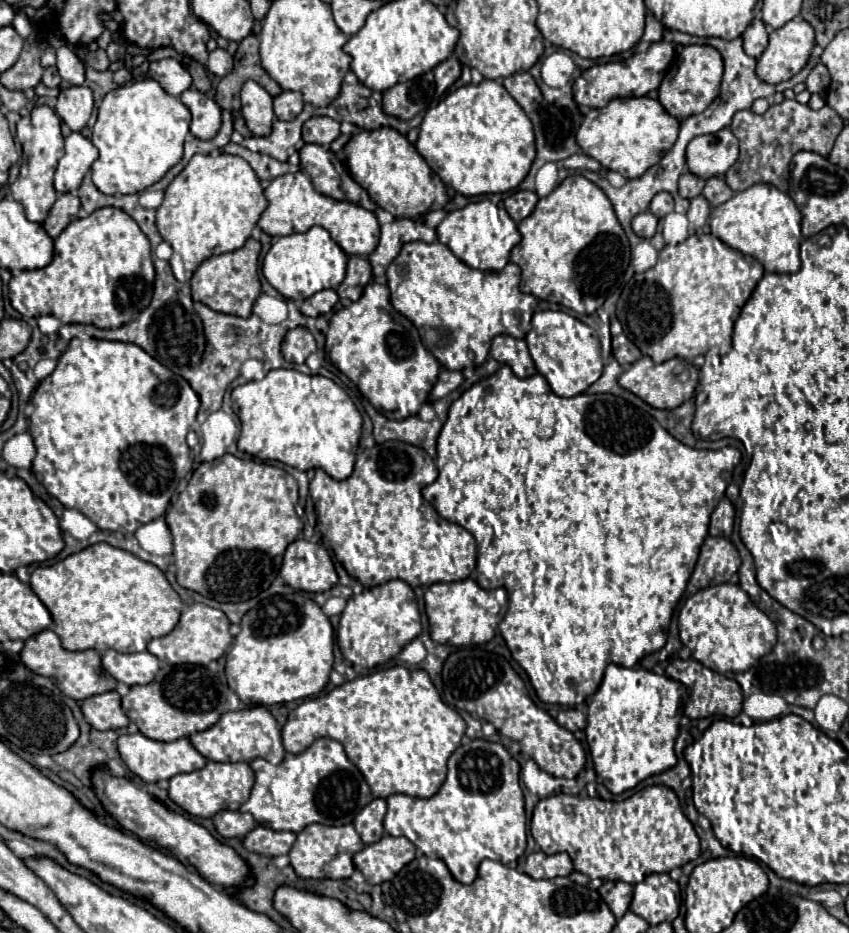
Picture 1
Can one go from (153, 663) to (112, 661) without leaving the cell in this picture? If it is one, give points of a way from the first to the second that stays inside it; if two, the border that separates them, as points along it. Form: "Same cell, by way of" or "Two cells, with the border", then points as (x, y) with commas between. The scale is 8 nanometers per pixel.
Same cell, by way of (117, 669)

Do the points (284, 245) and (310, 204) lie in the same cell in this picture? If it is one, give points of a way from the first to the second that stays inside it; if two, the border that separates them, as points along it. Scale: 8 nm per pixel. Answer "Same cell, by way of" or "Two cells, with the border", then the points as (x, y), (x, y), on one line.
Two cells, with the border (274, 237), (307, 232), (313, 226), (322, 226), (348, 256)

